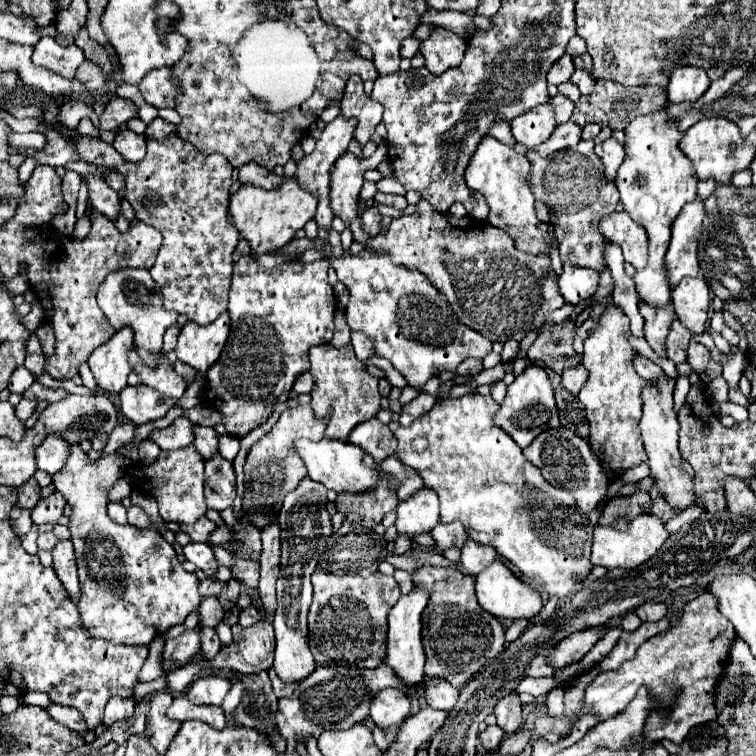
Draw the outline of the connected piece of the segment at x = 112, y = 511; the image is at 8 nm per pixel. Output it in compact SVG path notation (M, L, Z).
M110 502L108 504L108 516L118 522L118 524L128 524L128 518L126 518L126 508L122 504L114 504Z

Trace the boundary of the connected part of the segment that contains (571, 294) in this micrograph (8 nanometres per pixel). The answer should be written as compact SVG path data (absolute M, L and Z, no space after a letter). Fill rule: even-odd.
M564 264L560 274L560 294L568 304L578 304L588 300L598 288L598 272L592 268L580 268L572 264Z

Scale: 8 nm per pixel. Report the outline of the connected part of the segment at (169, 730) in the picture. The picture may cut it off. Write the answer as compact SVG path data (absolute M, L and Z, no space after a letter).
M156 692L148 698L148 702L150 702L150 712L146 718L144 736L160 754L166 754L174 734L180 728L180 722L170 720L166 716L166 708L172 704L172 694L170 692Z

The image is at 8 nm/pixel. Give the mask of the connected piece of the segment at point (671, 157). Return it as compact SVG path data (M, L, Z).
M664 110L650 114L650 116L638 116L632 120L632 124L626 126L626 158L618 168L616 176L616 188L620 192L624 210L630 214L630 218L638 224L642 224L648 232L648 264L644 270L634 274L634 284L638 290L640 300L646 304L652 304L654 308L664 308L664 304L670 302L670 282L668 282L668 270L664 264L664 256L670 244L670 226L674 218L680 214L682 206L696 196L696 174L692 172L690 160L680 152L678 142L682 134L676 130L676 122L668 120L668 114Z

